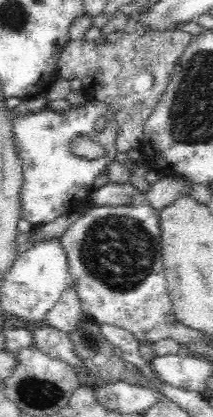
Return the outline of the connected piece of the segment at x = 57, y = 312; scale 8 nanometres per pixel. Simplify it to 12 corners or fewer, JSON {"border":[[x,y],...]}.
{"border":[[66,287],[45,324],[72,332],[85,318],[80,299]]}

